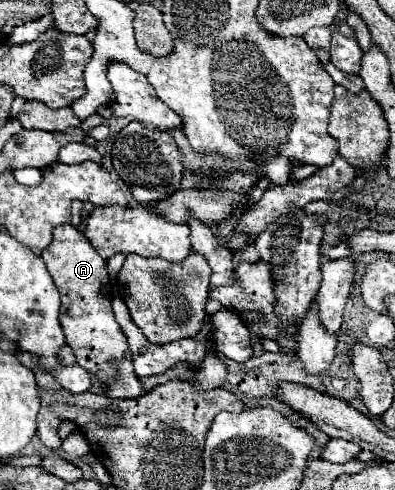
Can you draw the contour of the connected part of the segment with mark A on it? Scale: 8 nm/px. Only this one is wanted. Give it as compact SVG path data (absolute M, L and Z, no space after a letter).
M73 225L55 227L53 241L43 249L41 259L45 261L47 271L61 293L59 323L67 345L75 351L77 363L89 373L103 379L105 395L121 399L141 397L143 387L133 371L133 363L131 359L123 359L123 353L127 351L127 337L117 325L111 309L111 285L105 259Z

